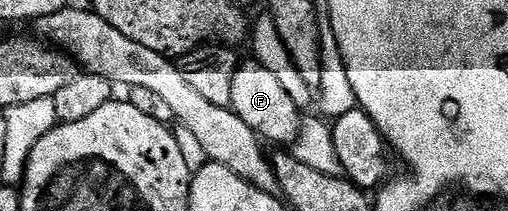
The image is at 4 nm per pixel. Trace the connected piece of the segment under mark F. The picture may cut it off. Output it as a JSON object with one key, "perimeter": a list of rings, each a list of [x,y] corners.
{"perimeter":[[[256,62],[240,63],[231,75],[231,108],[264,141],[279,144],[275,146],[290,146],[294,144],[301,123],[301,109],[294,104],[288,91],[281,86],[281,81]]]}

